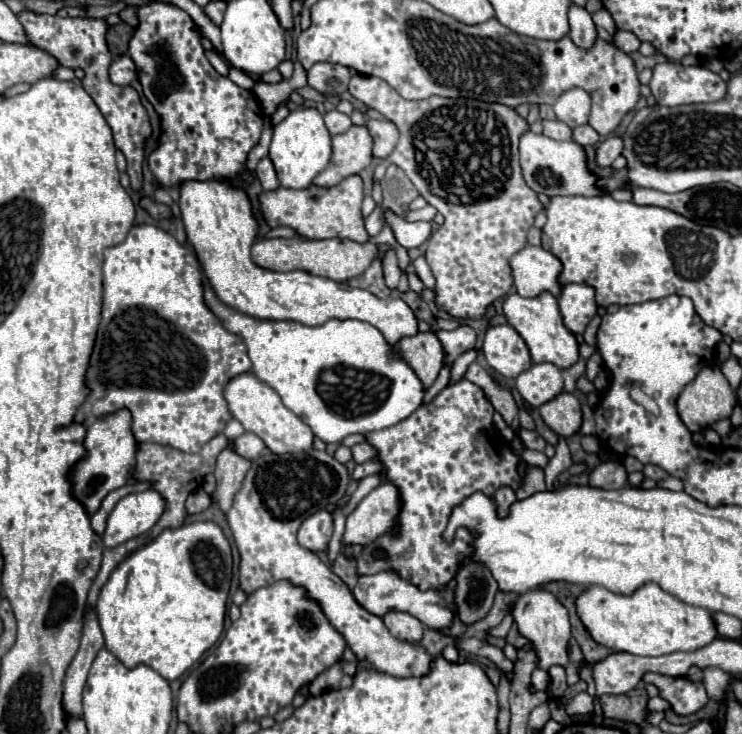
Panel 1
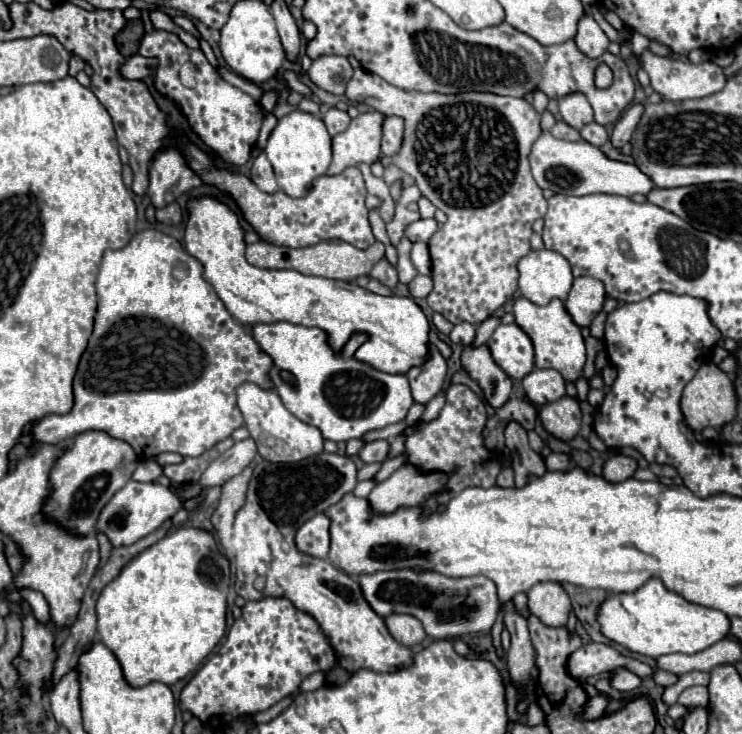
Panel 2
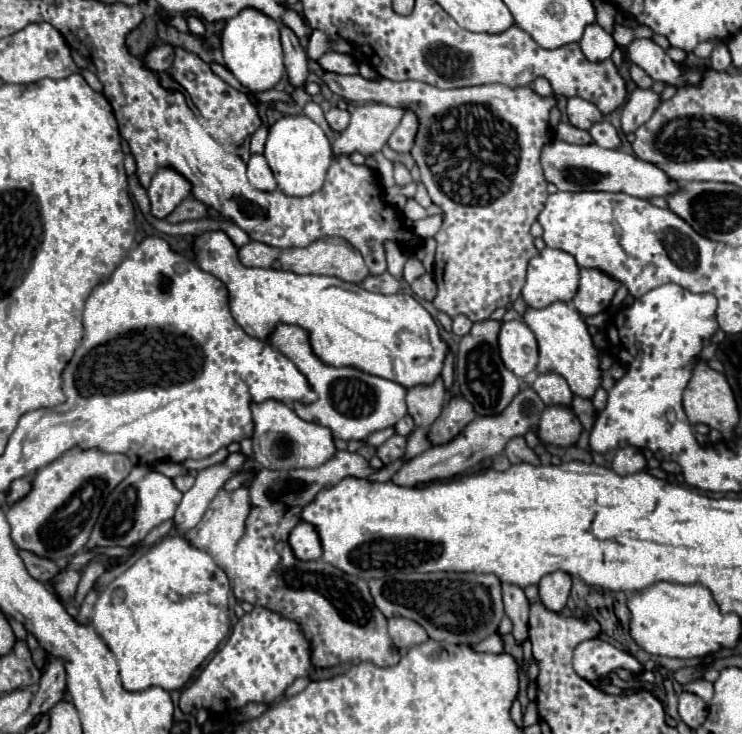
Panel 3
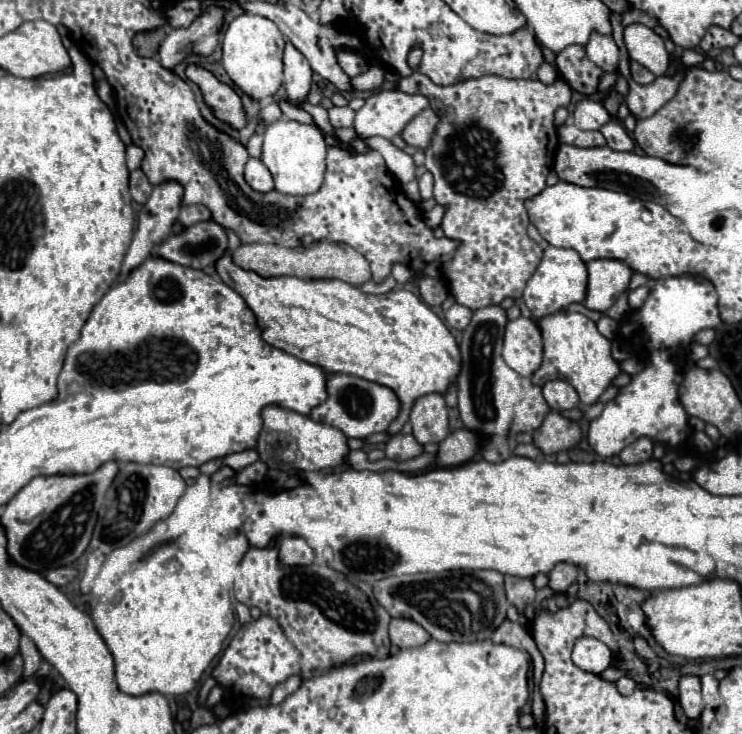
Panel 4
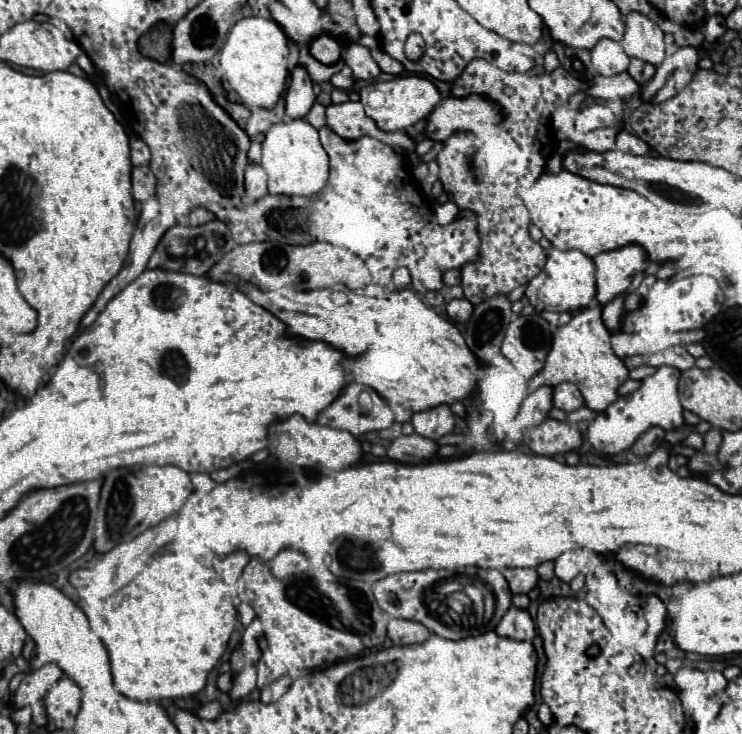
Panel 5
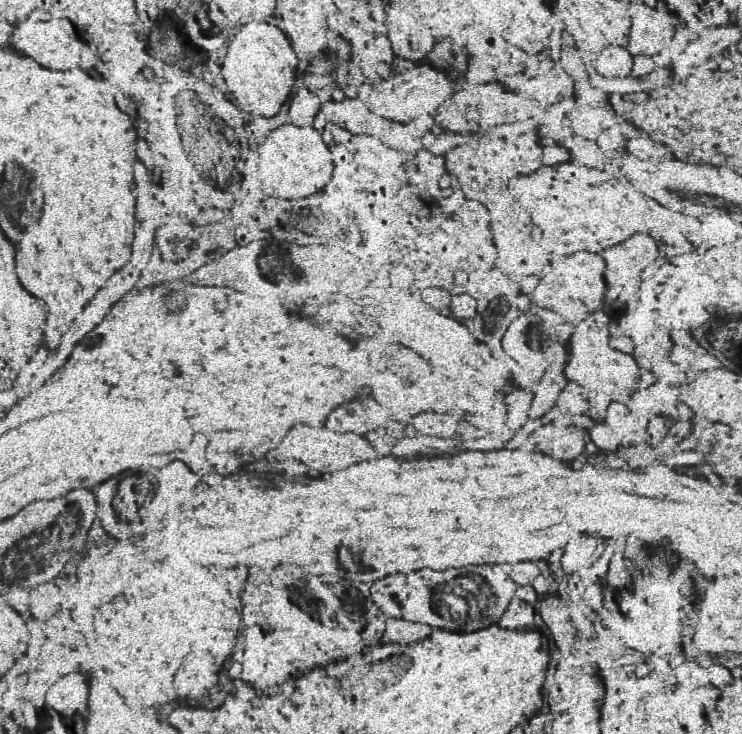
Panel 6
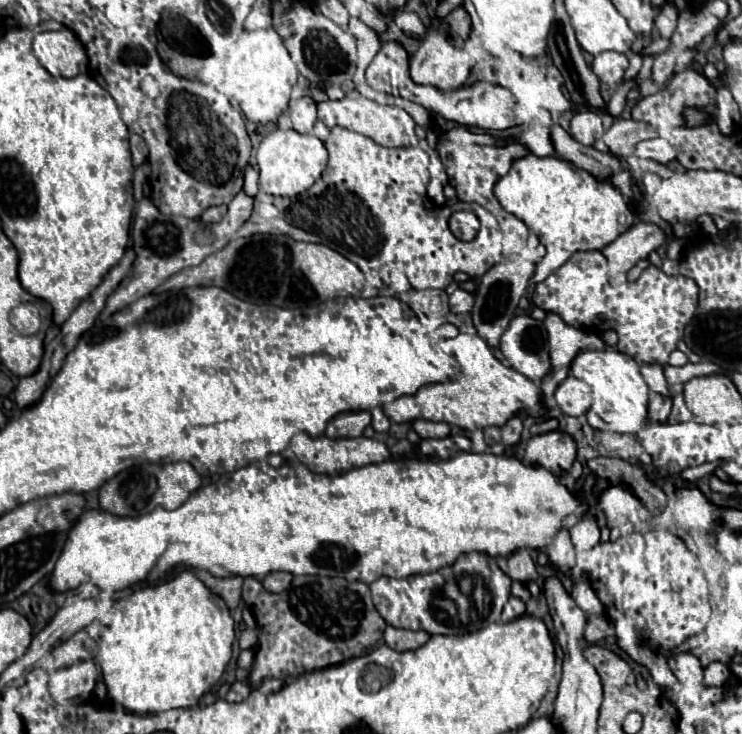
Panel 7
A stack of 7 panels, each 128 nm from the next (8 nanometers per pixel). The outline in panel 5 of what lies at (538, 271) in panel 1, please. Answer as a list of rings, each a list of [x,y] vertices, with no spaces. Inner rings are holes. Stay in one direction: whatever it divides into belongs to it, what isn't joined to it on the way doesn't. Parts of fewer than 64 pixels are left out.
[[[550,250],[548,262],[544,270],[532,278],[526,286],[526,298],[528,302],[538,310],[550,310],[550,312],[570,312],[576,316],[580,310],[584,310],[594,298],[596,298],[596,280],[594,280],[594,260],[590,256],[584,256],[580,250]]]

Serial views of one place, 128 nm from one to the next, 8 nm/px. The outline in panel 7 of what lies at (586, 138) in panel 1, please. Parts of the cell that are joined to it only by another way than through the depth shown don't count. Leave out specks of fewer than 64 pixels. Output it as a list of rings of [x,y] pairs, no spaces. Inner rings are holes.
[[[654,138],[654,140],[644,140],[636,146],[636,156],[640,158],[650,158],[650,160],[656,160],[660,164],[668,164],[676,158],[676,150],[672,144],[668,144],[666,140],[662,138]]]

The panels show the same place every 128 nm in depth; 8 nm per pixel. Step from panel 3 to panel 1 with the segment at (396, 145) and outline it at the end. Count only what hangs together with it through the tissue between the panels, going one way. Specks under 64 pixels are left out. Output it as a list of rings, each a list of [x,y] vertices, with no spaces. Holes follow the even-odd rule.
[[[368,120],[366,126],[374,138],[374,158],[386,158],[398,142],[396,124],[390,120]]]

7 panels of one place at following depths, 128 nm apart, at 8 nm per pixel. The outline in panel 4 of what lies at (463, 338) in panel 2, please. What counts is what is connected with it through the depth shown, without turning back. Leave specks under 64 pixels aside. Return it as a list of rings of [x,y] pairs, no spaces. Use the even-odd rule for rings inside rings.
[[[454,304],[448,312],[446,312],[446,320],[452,328],[456,330],[464,330],[468,324],[470,324],[470,318],[472,318],[472,310],[462,306],[462,304]]]

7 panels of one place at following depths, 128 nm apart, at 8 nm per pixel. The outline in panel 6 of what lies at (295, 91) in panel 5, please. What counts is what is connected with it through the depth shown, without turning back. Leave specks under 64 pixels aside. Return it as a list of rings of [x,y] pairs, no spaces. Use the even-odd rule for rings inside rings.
[[[302,88],[294,94],[290,102],[290,112],[288,112],[288,122],[296,126],[310,126],[316,114],[320,112],[320,100],[316,94],[310,90]]]

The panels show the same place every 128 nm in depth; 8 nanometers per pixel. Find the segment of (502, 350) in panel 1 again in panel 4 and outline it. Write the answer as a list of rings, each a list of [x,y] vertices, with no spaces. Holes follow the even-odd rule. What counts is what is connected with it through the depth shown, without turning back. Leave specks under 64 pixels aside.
[[[510,320],[504,334],[504,360],[520,376],[532,376],[542,364],[542,332],[536,320]]]

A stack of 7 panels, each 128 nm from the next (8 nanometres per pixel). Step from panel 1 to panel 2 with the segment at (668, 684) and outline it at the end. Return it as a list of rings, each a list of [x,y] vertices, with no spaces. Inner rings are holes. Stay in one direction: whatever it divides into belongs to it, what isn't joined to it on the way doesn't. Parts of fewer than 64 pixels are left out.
[[[590,642],[586,646],[580,646],[568,660],[570,674],[574,678],[578,678],[580,682],[586,682],[590,676],[596,676],[596,674],[612,671],[619,667],[628,668],[630,672],[638,674],[640,678],[652,674],[652,668],[648,664],[644,664],[636,658],[630,658],[630,656],[623,656],[608,644]],[[692,686],[680,694],[680,704],[684,706],[708,706],[708,688],[706,686]]]

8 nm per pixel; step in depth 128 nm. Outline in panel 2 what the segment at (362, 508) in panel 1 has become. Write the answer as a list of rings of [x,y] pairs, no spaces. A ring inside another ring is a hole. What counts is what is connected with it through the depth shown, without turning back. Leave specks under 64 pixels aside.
[[[404,464],[370,492],[368,502],[376,512],[394,512],[404,504],[422,504],[428,496],[446,488],[446,484],[446,472],[422,472],[414,464]]]

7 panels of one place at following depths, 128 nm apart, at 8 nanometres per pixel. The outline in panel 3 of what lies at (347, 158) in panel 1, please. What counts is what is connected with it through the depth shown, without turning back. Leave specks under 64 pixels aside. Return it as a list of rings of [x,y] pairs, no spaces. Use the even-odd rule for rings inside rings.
[[[380,102],[356,106],[348,128],[332,140],[334,154],[348,156],[358,150],[364,156],[372,156],[374,152],[380,152],[394,128],[400,124],[404,112],[404,108],[394,108]]]

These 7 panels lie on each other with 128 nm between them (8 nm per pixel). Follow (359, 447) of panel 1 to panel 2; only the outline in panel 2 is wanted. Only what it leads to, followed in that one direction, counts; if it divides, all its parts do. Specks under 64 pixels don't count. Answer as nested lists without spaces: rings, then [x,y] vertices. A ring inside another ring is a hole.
[[[374,440],[360,450],[360,458],[364,462],[384,462],[388,458],[390,444],[386,440]]]

